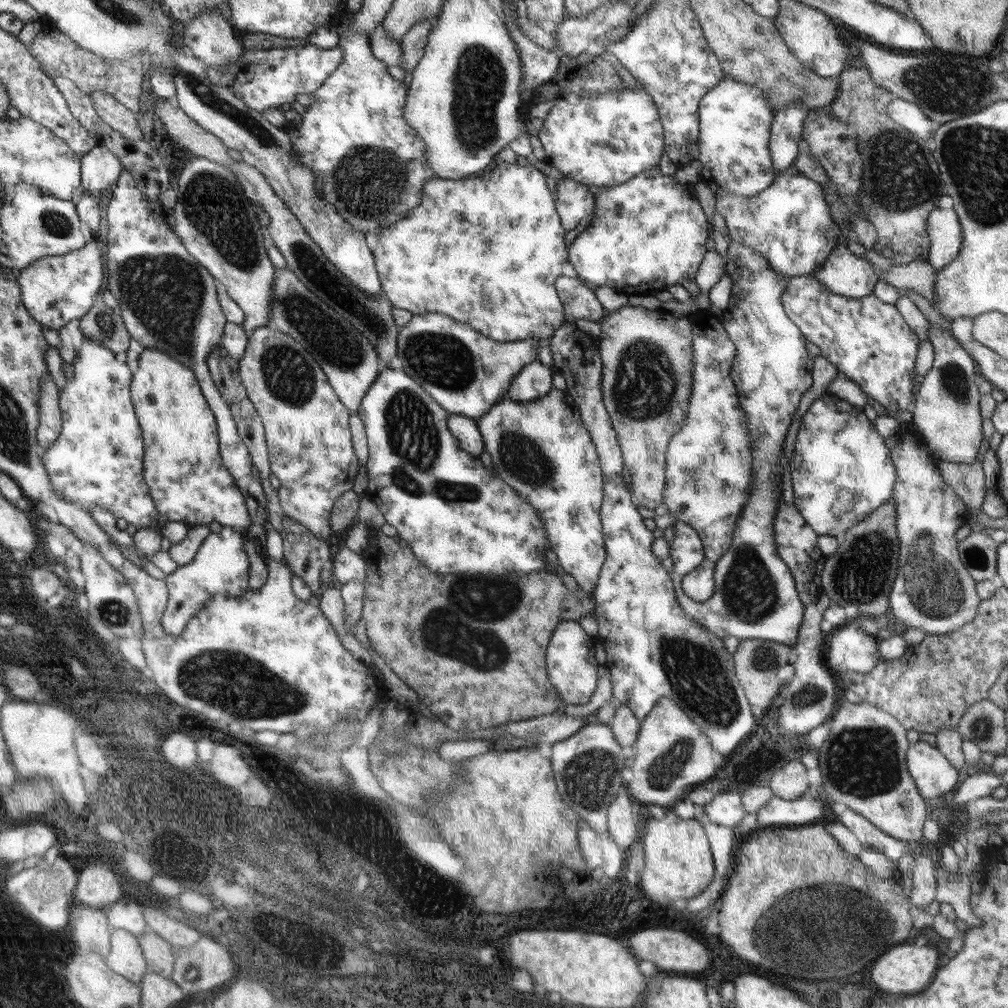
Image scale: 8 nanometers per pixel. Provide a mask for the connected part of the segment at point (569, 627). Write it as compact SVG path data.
M566 621L553 632L549 644L550 676L554 676L554 686L567 704L583 705L590 702L590 696L596 690L598 682L598 666L594 658L594 642L592 638L580 628L579 622Z

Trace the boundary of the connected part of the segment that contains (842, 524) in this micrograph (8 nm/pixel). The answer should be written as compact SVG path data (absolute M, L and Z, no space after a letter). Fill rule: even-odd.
M825 392L810 404L800 423L792 462L789 463L793 504L818 534L840 538L850 527L861 523L892 499L897 480L896 464L889 455L884 437L874 430L872 422L864 416L864 410L849 402L842 404L842 399L830 392Z

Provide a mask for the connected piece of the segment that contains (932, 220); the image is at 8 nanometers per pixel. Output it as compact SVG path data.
M936 208L929 216L928 231L932 246L927 261L937 271L956 260L962 248L961 225L955 210Z

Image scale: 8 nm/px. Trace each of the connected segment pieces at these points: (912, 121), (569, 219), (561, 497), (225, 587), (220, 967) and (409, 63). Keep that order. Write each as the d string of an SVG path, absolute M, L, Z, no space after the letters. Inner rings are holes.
M902 98L890 100L888 113L898 126L905 128L916 138L926 139L932 130L932 120L916 104Z
M563 176L557 183L557 213L566 230L574 230L582 218L594 212L594 194L584 184Z
M554 388L541 399L526 403L510 398L502 399L476 421L485 443L488 463L506 484L526 497L539 512L562 570L576 580L580 589L593 595L600 579L601 568L608 556L604 525L601 523L604 475L591 434L585 427L571 394L568 390Z
M222 527L218 533L211 532L197 550L194 560L176 568L164 582L169 590L169 601L161 616L162 628L166 634L178 636L213 594L239 597L249 590L249 558L241 531Z
M202 936L192 946L176 948L174 970L170 980L174 981L186 995L212 990L220 984L228 984L236 974L232 954L208 936ZM196 968L198 976L188 980L186 972Z
M433 16L431 20L421 20L421 22L415 24L415 26L403 37L401 42L403 63L401 64L401 68L404 72L408 72L408 74L410 74L423 57L429 30L435 20L436 16Z

